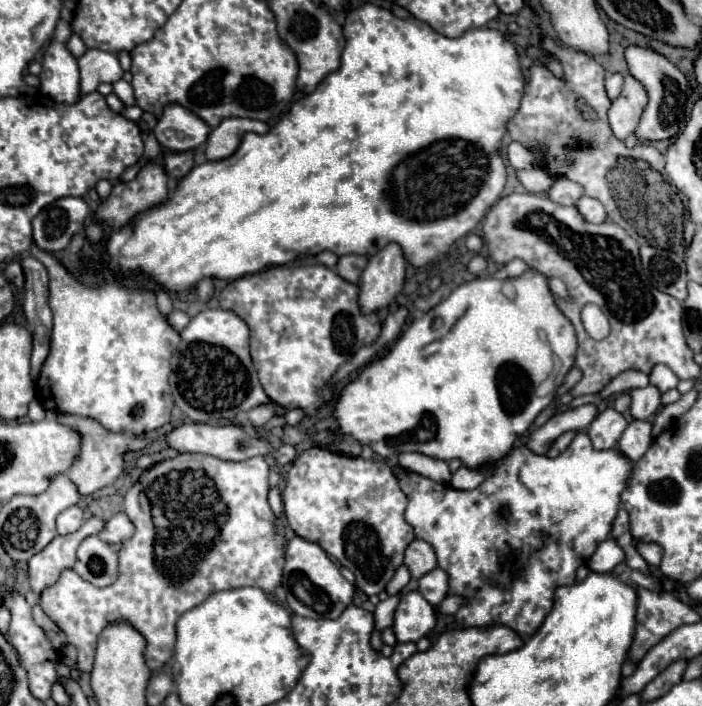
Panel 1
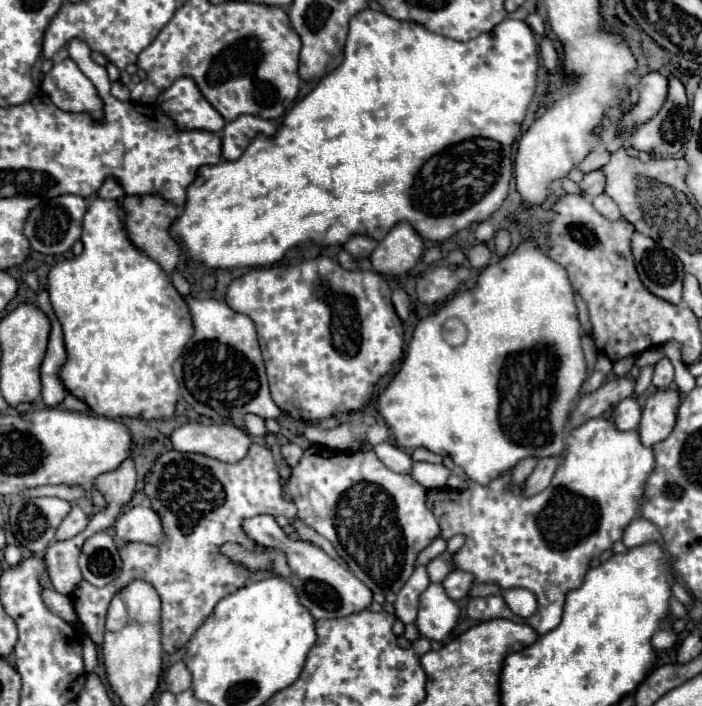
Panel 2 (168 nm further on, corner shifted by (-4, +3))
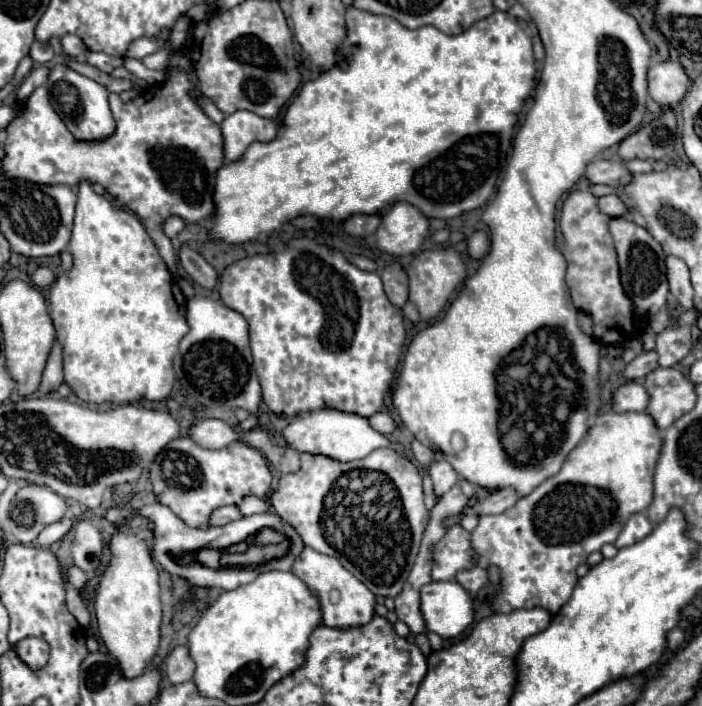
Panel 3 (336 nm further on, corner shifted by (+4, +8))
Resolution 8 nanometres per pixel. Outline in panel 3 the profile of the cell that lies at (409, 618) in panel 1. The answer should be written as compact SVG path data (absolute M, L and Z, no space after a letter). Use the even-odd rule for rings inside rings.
M455 580L431 582L431 584L423 586L423 590L421 590L421 612L427 622L427 630L439 634L443 640L453 640L453 638L461 636L473 622L475 604L473 604L473 596L459 582L455 582Z

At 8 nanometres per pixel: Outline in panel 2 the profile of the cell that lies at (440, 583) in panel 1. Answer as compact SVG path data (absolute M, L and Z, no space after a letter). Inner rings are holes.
M453 569L445 579L443 579L443 589L445 593L451 597L451 599L461 599L461 597L467 597L471 585L473 585L473 575L465 573L465 571L459 571L459 569Z

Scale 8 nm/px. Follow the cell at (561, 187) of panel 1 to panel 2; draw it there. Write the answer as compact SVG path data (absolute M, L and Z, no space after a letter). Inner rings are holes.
M601 169L597 171L591 171L587 175L583 175L583 179L577 183L581 193L587 195L587 197L595 197L599 193L603 193L603 187L605 187L605 175L601 175Z

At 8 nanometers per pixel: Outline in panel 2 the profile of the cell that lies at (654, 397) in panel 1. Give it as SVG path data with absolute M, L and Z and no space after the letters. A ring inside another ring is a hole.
M661 359L655 365L655 373L653 373L653 385L655 389L667 389L673 383L673 365L669 359Z

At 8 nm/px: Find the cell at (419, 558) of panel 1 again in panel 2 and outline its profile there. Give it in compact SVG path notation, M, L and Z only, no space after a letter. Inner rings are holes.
M443 553L443 555L439 555L439 557L435 557L433 561L429 561L429 565L427 565L427 573L429 573L429 579L433 581L433 583L441 583L443 579L445 579L445 575L449 573L449 571L453 571L455 567L453 567L453 561L451 561L451 555L449 553Z

